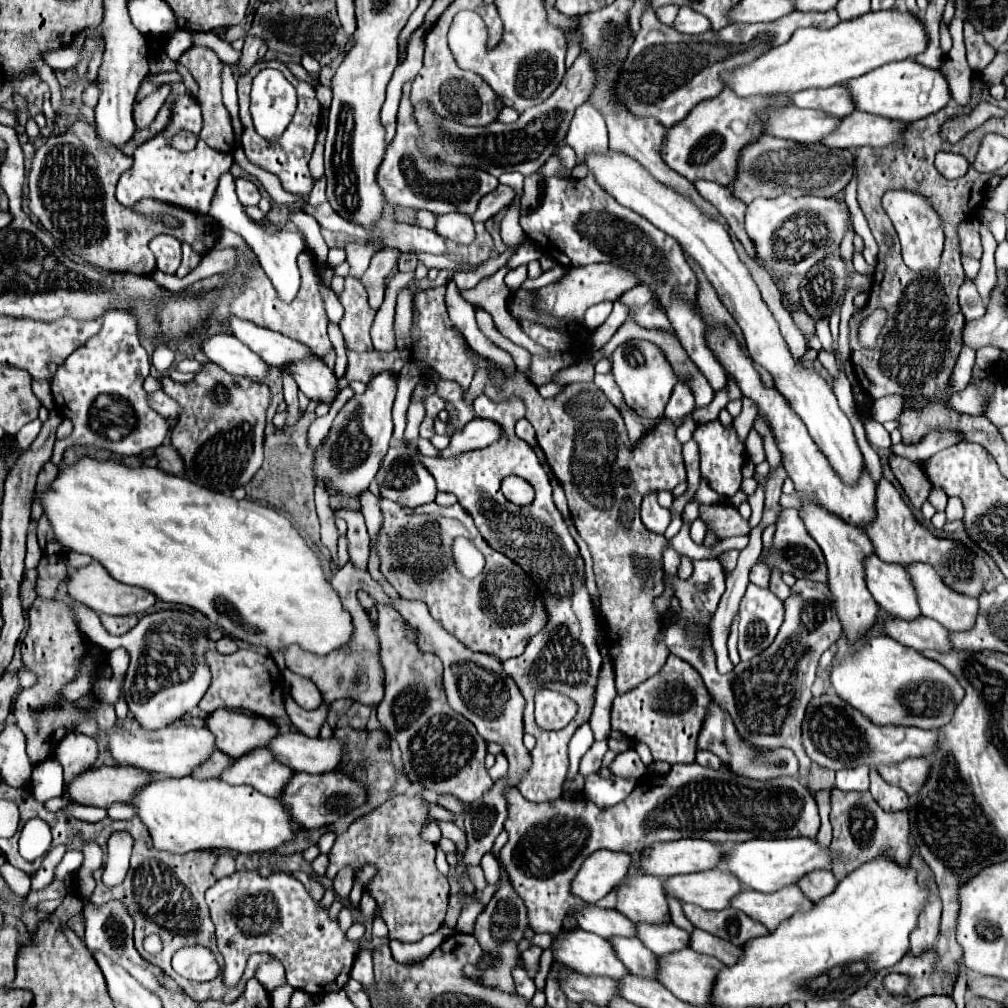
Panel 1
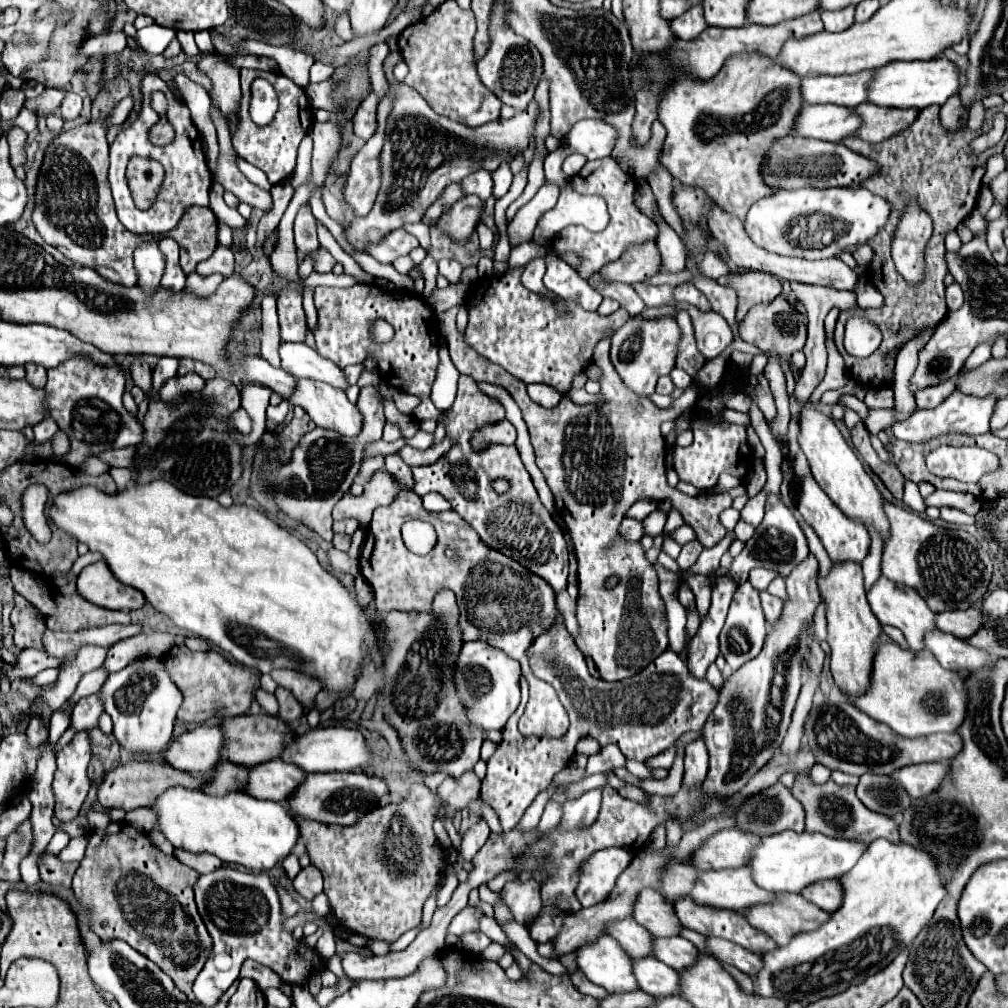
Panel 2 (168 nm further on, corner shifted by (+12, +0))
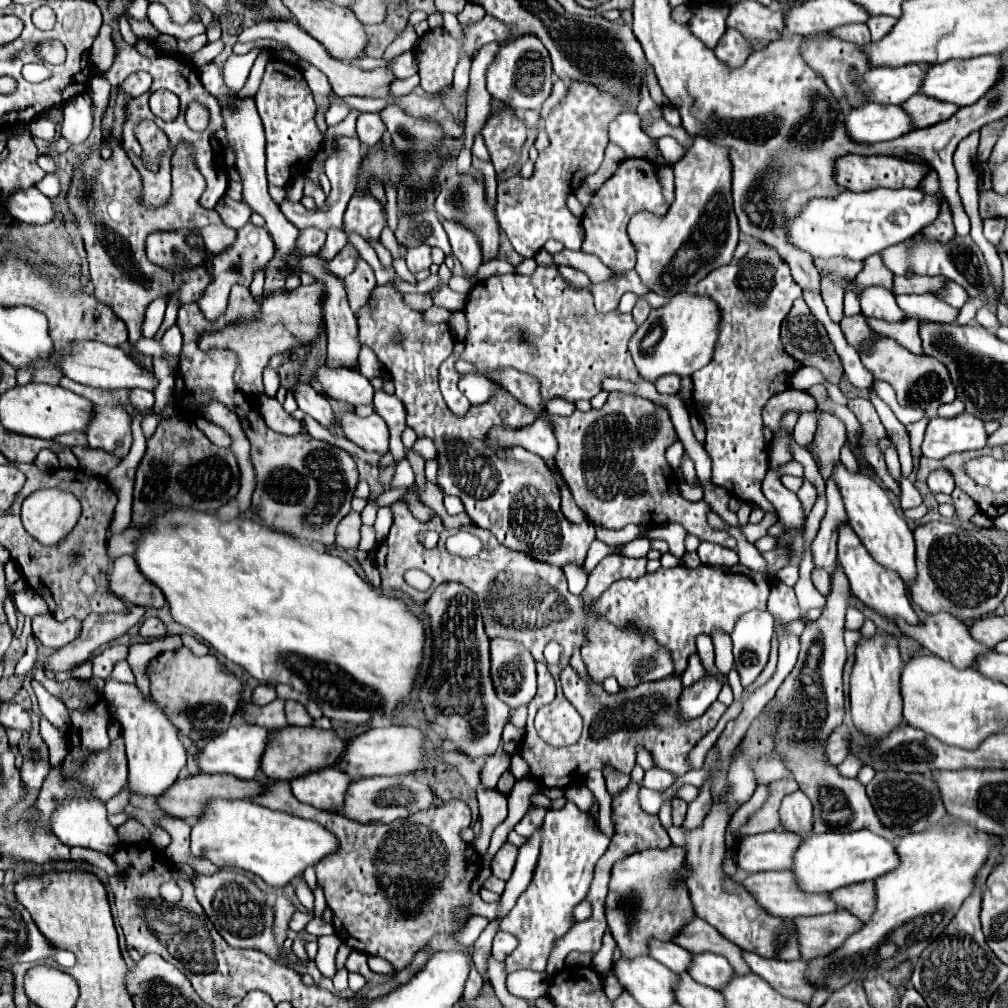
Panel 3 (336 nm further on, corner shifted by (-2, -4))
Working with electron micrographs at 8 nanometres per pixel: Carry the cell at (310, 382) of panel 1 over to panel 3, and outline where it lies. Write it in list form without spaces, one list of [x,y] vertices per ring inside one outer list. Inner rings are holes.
[[[346,409],[340,413],[338,427],[342,429],[346,439],[354,441],[364,451],[388,451],[388,427],[376,413],[372,413],[370,417],[358,417],[356,411]]]

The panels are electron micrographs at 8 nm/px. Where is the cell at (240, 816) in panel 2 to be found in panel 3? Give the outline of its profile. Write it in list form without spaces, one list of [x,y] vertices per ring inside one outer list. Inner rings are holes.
[[[210,799],[206,805],[204,815],[196,819],[192,825],[192,855],[204,857],[212,861],[218,867],[238,867],[248,873],[254,873],[262,877],[270,887],[282,887],[288,881],[292,881],[296,875],[300,875],[306,867],[314,865],[328,853],[336,849],[336,837],[328,833],[324,827],[320,827],[314,821],[294,817],[284,811],[272,811],[268,807],[262,807],[258,803],[252,803],[248,799],[244,801],[232,801],[232,799]]]

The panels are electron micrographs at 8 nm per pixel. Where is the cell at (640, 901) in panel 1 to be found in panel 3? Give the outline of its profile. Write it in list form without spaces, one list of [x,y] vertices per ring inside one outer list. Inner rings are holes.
[[[696,915],[672,941],[690,953],[712,951],[712,953],[724,955],[738,975],[750,973],[750,967],[744,963],[744,959],[740,959],[742,949],[736,947],[734,943],[728,943],[712,925],[708,925],[706,921],[702,921]]]

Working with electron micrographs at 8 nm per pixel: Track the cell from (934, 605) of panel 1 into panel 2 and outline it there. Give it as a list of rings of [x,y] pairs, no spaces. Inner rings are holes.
[[[966,609],[966,611],[946,611],[946,613],[938,613],[936,615],[936,623],[940,631],[946,631],[954,637],[972,637],[978,627],[982,627],[984,619],[982,619],[982,611],[980,609]]]

